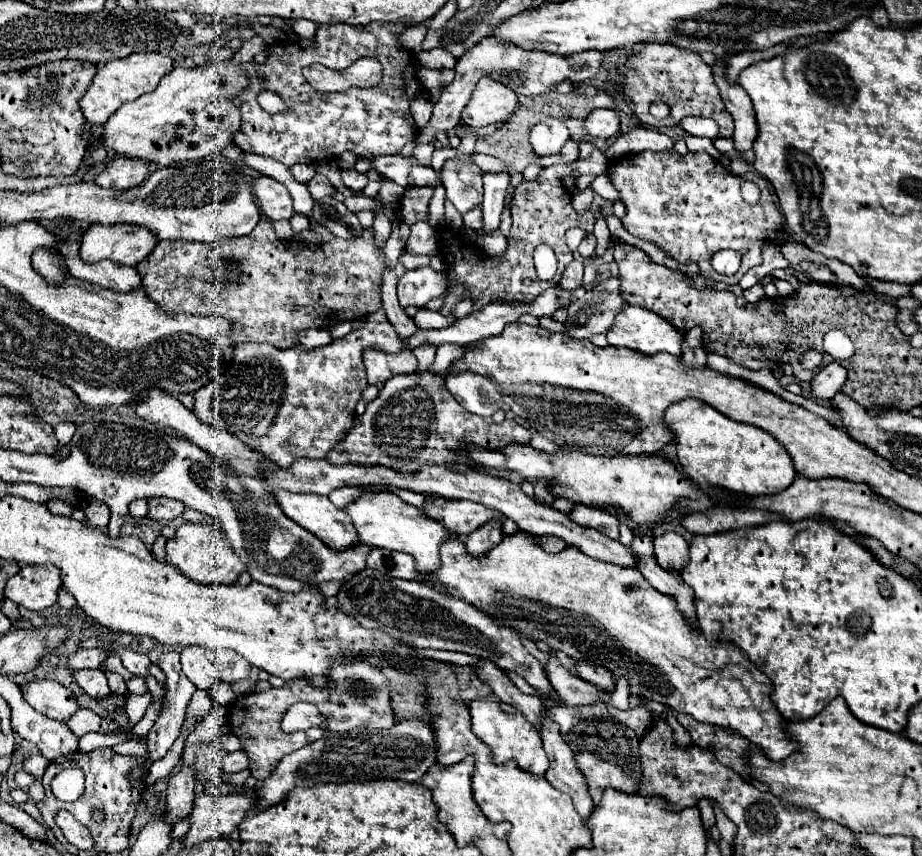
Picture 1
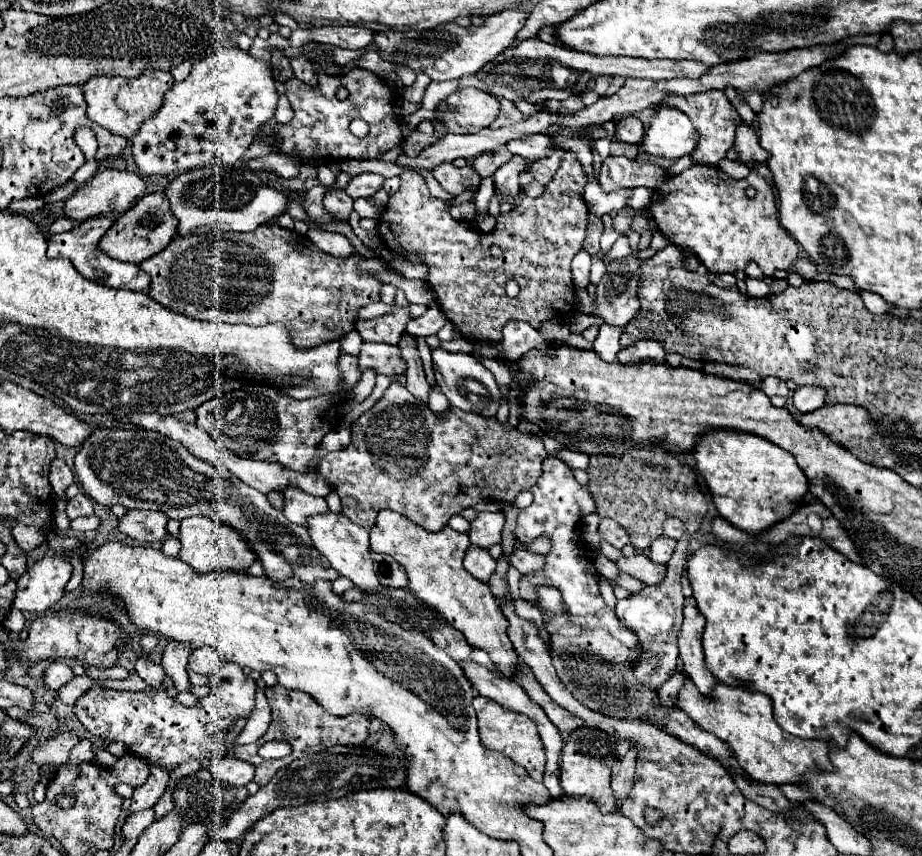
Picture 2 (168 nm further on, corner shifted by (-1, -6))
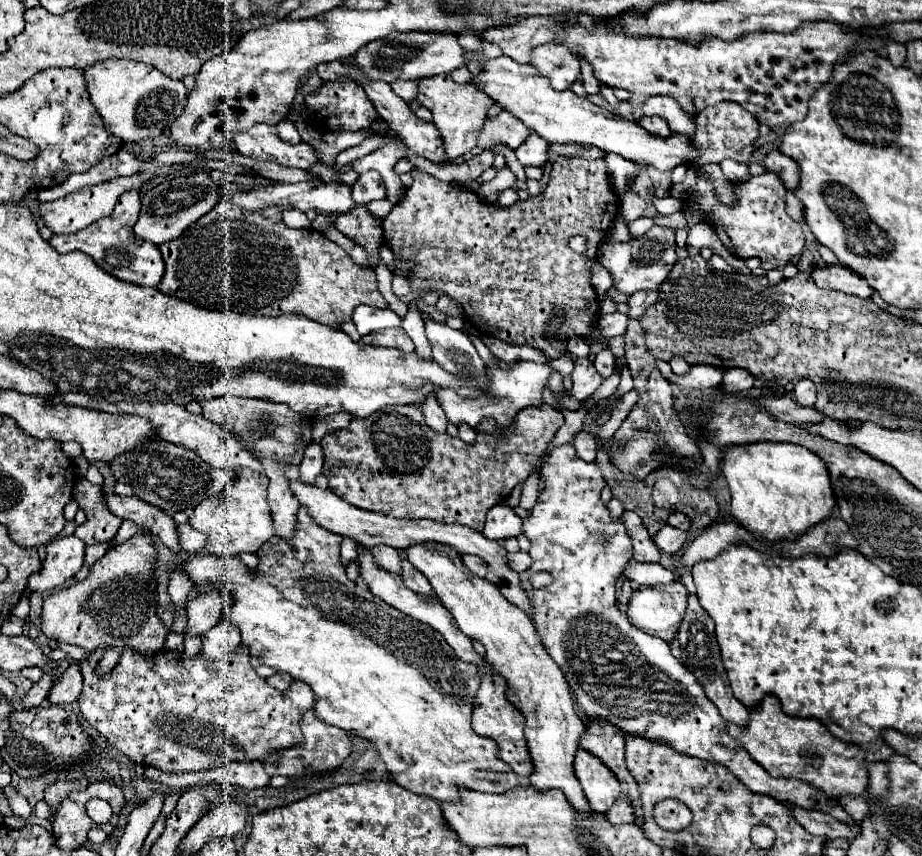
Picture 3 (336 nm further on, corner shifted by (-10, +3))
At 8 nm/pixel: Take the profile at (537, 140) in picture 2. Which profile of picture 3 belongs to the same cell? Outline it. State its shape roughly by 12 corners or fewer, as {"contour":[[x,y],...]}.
{"contour":[[500,112],[486,120],[478,148],[504,144],[516,150],[530,134],[520,120]]}

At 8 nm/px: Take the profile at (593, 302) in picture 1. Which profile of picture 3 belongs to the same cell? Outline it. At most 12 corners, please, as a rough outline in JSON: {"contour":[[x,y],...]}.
{"contour":[[676,230],[604,242],[598,260],[624,294],[658,288],[676,264]]}

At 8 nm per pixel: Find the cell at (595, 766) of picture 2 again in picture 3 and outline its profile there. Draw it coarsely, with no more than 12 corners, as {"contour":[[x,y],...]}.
{"contour":[[576,752],[576,776],[594,812],[620,796],[616,776],[590,752]]}

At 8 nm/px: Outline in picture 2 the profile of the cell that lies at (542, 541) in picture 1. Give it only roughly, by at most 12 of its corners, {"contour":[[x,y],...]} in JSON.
{"contour":[[519,547],[511,555],[511,563],[521,573],[543,569],[545,555]]}

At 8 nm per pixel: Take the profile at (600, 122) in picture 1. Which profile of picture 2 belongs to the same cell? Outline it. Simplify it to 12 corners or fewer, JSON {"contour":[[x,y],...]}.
{"contour":[[629,115],[615,121],[615,137],[639,143],[643,123]]}

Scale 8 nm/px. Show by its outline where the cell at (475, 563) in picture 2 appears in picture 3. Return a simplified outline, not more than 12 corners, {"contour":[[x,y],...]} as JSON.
{"contour":[[464,554],[462,562],[472,574],[486,576],[486,562]]}

